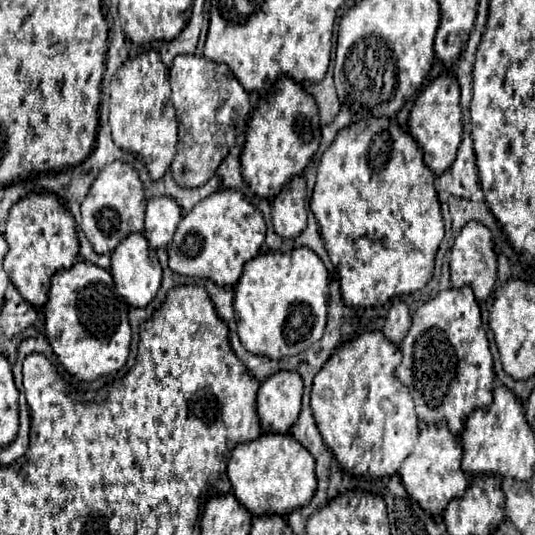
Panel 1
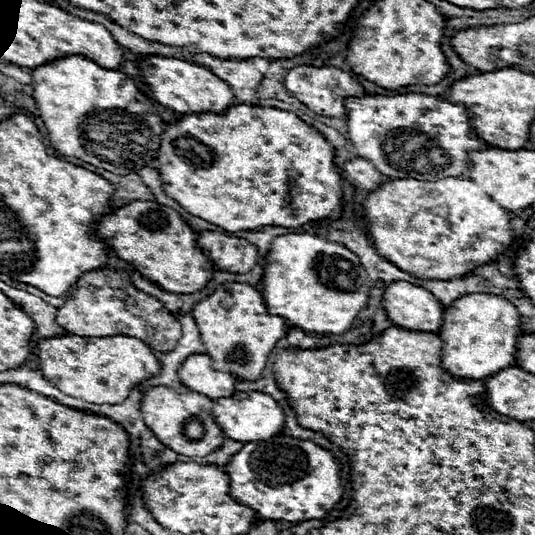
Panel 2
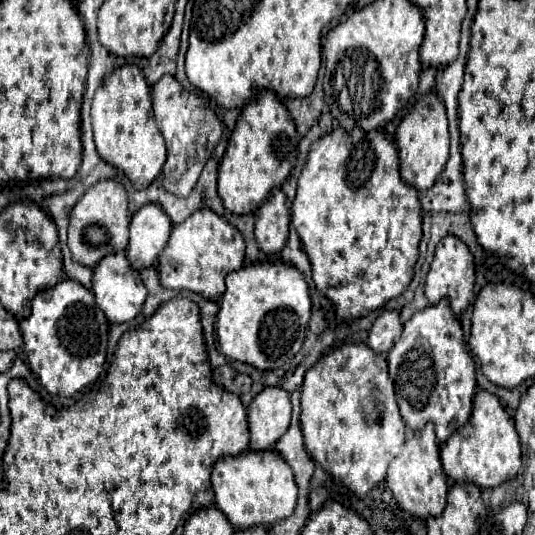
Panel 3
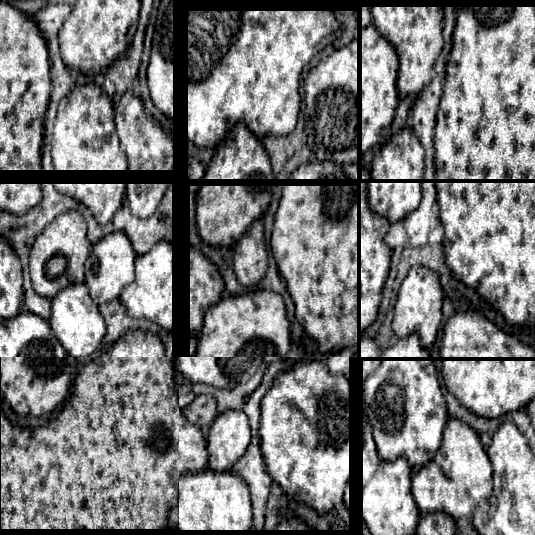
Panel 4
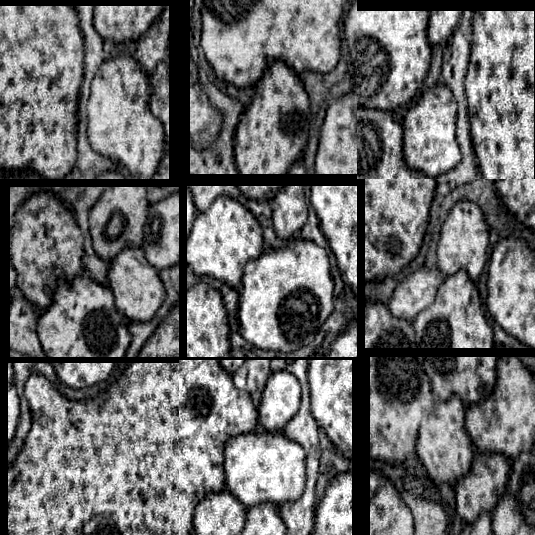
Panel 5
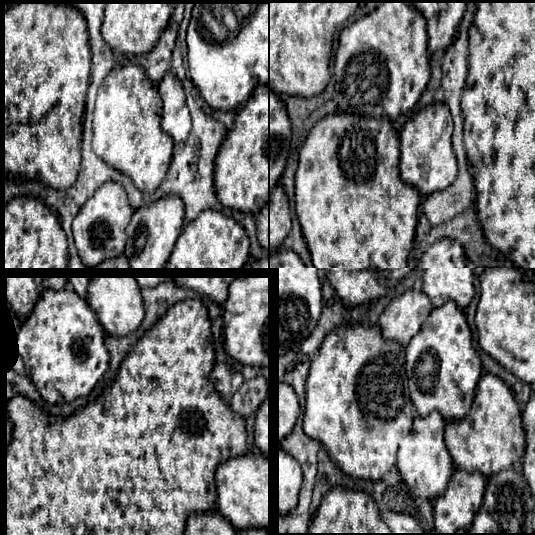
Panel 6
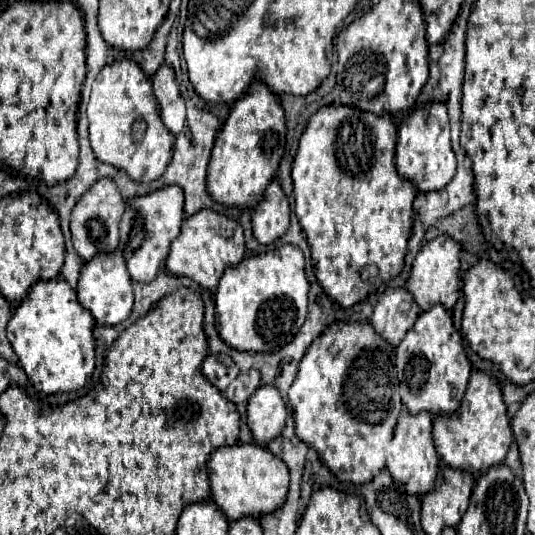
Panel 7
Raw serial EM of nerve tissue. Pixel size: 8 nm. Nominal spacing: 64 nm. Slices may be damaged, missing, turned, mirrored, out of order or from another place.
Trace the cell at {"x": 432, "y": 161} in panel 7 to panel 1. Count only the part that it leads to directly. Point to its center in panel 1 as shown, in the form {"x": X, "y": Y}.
{"x": 436, "y": 123}

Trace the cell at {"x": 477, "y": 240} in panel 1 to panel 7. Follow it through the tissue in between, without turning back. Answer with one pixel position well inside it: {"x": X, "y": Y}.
{"x": 434, "y": 280}

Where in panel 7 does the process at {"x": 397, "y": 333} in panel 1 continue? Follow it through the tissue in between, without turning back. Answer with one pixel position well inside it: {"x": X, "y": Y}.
{"x": 397, "y": 311}

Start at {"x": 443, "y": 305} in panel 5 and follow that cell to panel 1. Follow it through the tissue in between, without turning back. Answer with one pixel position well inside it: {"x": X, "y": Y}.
{"x": 448, "y": 366}

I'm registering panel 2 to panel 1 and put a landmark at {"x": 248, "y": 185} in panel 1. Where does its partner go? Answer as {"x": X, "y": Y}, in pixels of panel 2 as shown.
{"x": 195, "y": 285}

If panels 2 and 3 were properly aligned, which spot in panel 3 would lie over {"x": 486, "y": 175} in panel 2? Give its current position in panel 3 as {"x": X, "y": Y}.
{"x": 413, "y": 455}

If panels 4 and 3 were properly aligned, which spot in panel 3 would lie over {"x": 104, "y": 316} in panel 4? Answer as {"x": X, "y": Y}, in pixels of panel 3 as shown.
{"x": 143, "y": 284}

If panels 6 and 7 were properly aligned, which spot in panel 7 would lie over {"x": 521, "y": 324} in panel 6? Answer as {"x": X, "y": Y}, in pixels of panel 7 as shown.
{"x": 510, "y": 327}

